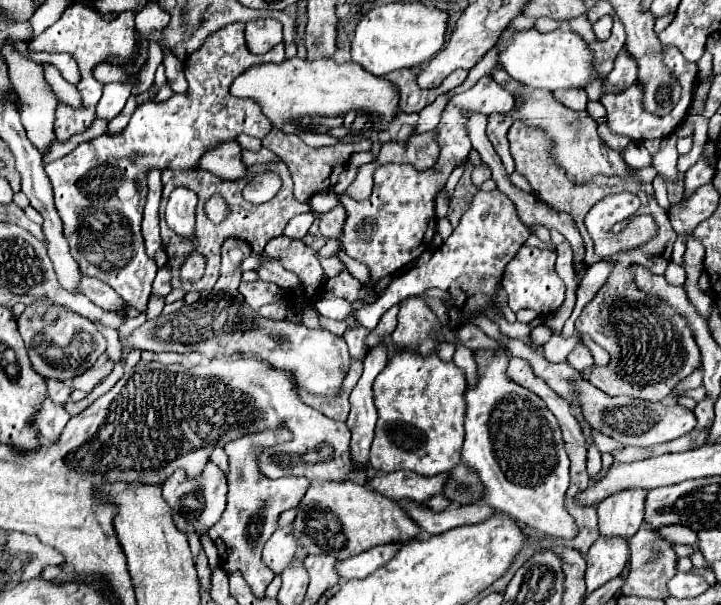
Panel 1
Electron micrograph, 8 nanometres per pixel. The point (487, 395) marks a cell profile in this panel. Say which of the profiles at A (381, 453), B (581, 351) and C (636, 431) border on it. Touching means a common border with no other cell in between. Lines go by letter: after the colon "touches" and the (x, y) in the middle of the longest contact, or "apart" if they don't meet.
A: touches (463, 422)
B: apart
C: touches (508, 349)

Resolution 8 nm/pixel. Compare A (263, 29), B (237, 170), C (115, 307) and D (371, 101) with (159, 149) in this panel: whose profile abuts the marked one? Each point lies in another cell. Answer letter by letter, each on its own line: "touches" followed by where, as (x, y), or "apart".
A: touches (253, 52)
B: touches (213, 148)
C: touches (106, 284)
D: touches (252, 97)

